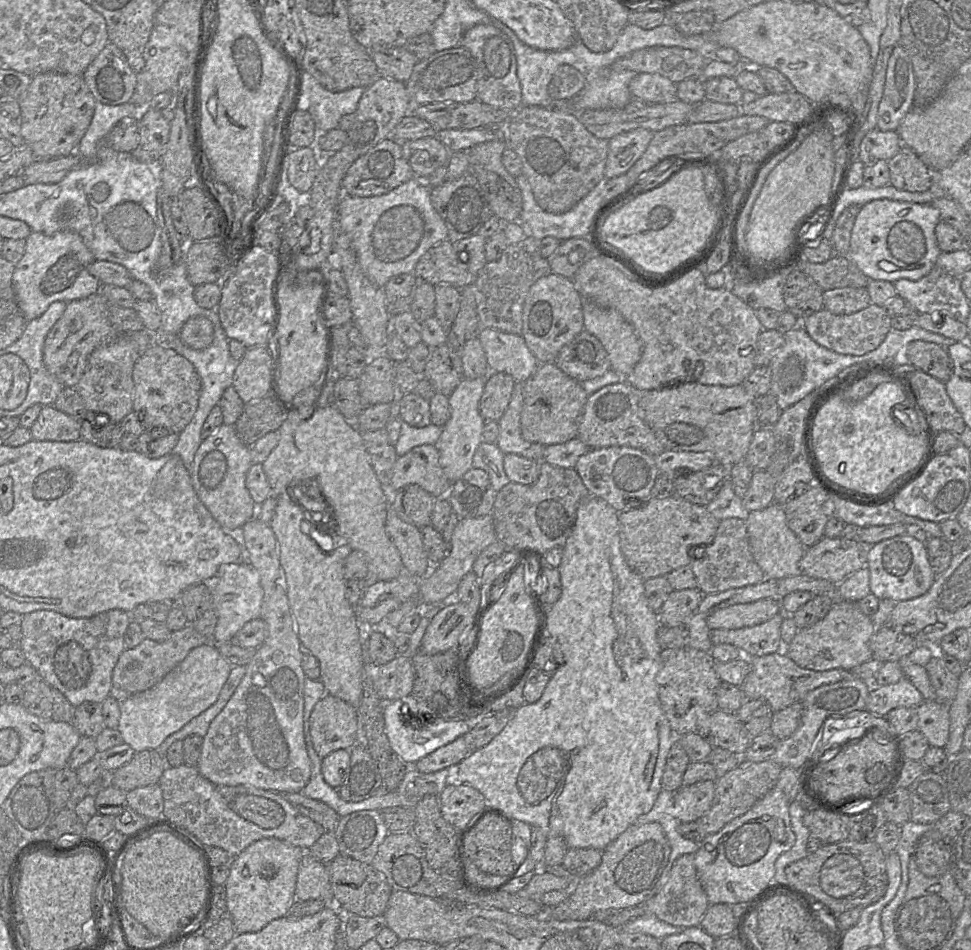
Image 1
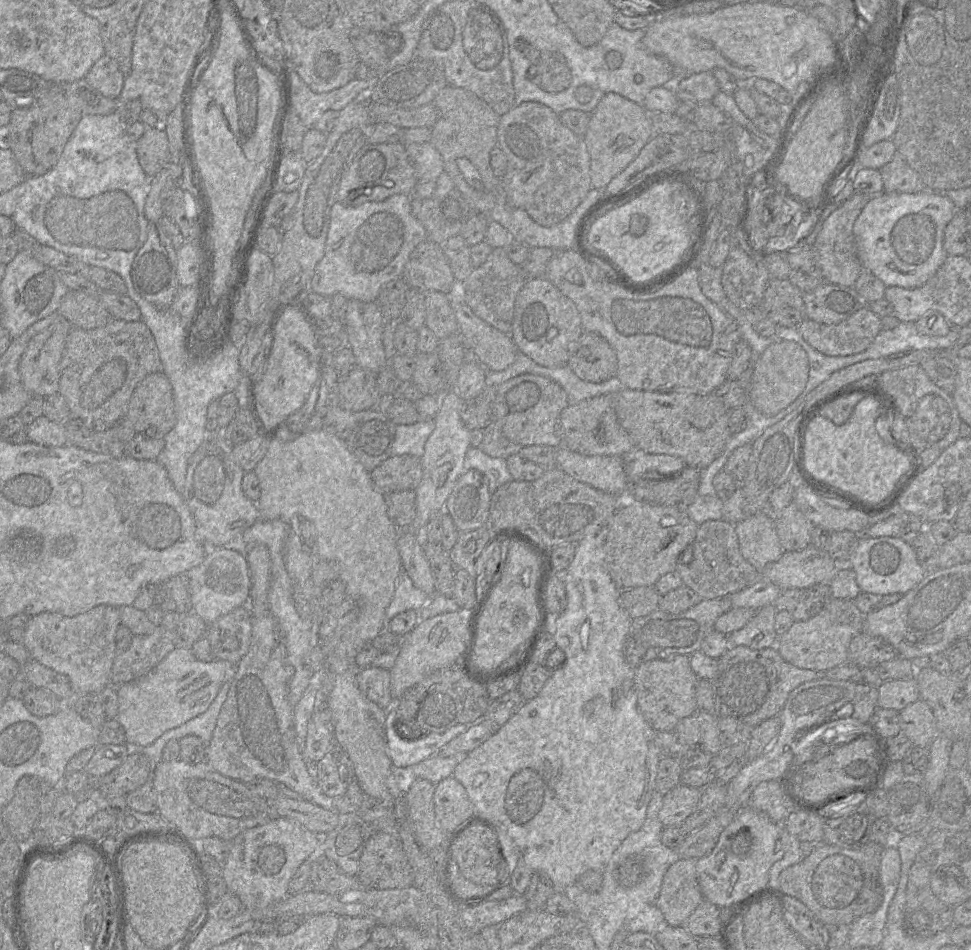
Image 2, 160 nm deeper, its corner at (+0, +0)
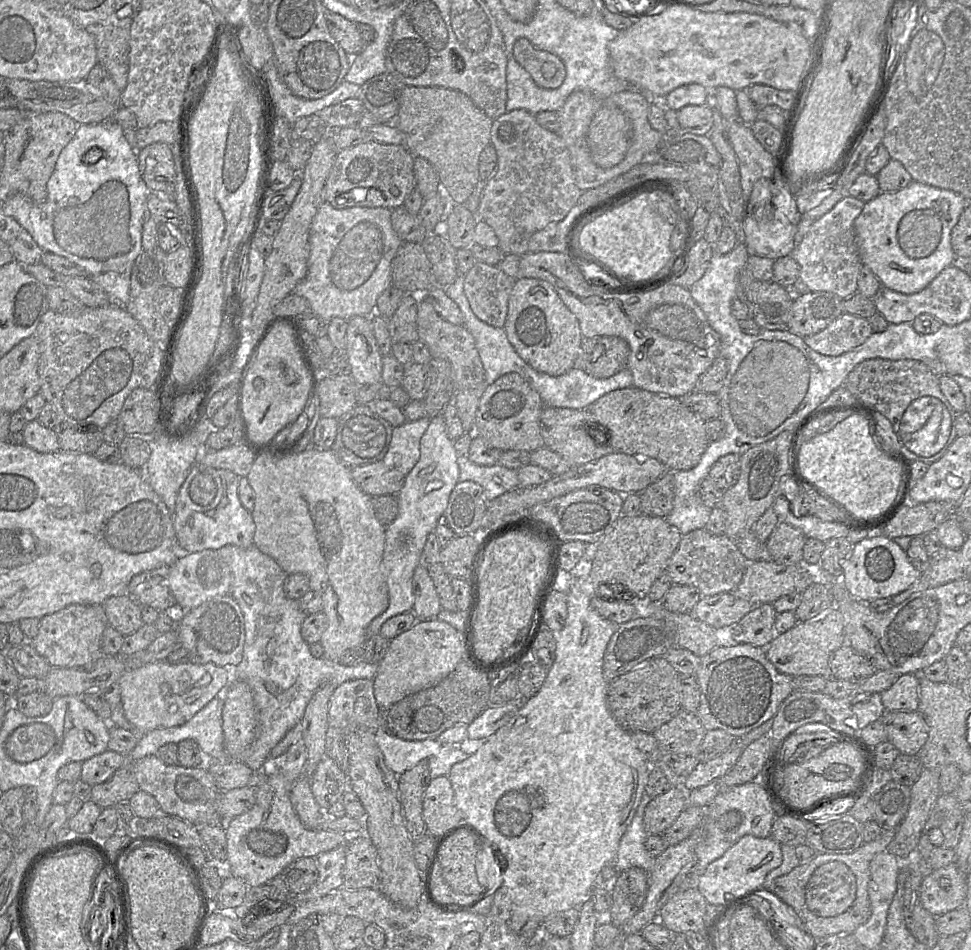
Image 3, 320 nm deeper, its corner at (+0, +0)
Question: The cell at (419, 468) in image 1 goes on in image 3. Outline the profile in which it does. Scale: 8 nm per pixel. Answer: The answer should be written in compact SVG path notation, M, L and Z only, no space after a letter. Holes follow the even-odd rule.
M384 462L350 467L350 472L358 488L371 497L380 495L397 496L405 479L405 475Z

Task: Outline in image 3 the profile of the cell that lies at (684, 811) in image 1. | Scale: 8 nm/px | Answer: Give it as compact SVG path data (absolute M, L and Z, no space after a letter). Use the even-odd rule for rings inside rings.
M672 786L647 804L644 827L648 835L662 834L688 806L688 792L682 786Z

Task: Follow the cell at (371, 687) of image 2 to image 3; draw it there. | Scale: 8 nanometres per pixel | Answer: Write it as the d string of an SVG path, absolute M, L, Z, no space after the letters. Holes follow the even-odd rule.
M356 679L356 680L350 680L342 683L339 685L333 692L330 701L329 701L329 709L328 709L328 728L326 732L326 739L325 739L325 756L331 758L335 761L335 763L338 765L338 767L345 772L348 775L349 770L349 752L348 752L348 735L354 733L356 730L368 730L368 732L375 732L375 740L376 740L376 732L377 729L380 726L380 708L376 702L376 698L374 695L374 687L373 687L373 681L368 679Z

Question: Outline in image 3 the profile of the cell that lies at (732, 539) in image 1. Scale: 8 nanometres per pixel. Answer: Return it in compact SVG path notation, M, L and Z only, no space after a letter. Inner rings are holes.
M705 528L682 535L670 558L665 573L673 585L696 587L702 596L732 592L740 583L749 561L741 553L736 541L725 534L711 534Z

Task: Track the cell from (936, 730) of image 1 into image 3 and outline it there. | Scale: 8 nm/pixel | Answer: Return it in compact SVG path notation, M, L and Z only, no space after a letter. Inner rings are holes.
M885 711L881 718L889 740L900 753L918 755L929 735L929 727L918 711Z

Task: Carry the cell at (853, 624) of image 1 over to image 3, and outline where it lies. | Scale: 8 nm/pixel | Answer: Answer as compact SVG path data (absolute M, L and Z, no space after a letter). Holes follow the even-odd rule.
M833 606L825 614L809 621L798 621L782 634L776 634L765 648L766 656L781 673L792 677L822 675L829 677L829 661L832 654L845 644L842 613Z

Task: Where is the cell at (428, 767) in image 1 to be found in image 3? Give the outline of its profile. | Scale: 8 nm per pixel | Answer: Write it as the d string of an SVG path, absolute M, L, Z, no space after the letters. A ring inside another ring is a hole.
M519 696L501 706L489 704L485 711L468 725L468 738L489 738L516 715L524 700Z

